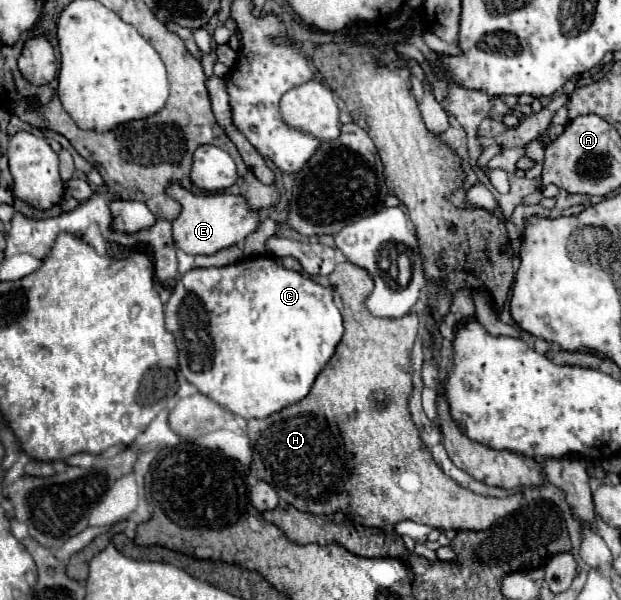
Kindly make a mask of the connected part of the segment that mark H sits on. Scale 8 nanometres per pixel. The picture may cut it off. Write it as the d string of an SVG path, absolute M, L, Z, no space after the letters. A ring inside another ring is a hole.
M338 263L332 275L316 277L316 283L336 285L336 307L340 307L344 317L344 339L336 349L336 355L328 361L328 365L316 377L310 393L304 397L304 403L298 401L294 405L284 407L282 411L266 417L266 419L250 419L248 435L252 439L252 475L270 483L276 493L290 505L294 505L302 513L320 515L322 513L322 493L320 493L320 471L336 471L336 465L348 469L348 477L344 481L344 491L350 501L352 519L364 527L384 527L396 525L400 521L416 521L440 531L484 531L492 527L498 519L516 511L522 503L522 493L514 493L508 497L486 497L478 495L466 487L460 487L454 479L450 479L434 461L430 451L424 451L426 445L420 439L420 431L412 421L408 409L408 397L412 395L412 361L410 351L416 341L418 317L416 313L404 315L400 319L380 319L374 317L364 301L374 289L372 275L350 263ZM414 477L414 489L404 487L402 479Z

